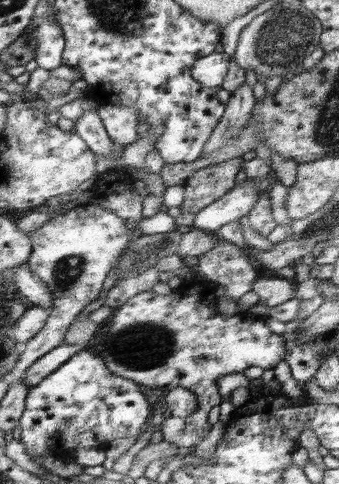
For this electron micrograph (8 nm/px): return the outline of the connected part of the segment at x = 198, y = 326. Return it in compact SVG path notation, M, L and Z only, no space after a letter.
M188 285L190 288L179 287L165 296L148 290L130 298L121 308L113 310L106 341L102 340L93 348L106 366L122 378L166 392L184 386L196 394L198 411L195 414L160 420L163 440L178 445L186 453L192 452L210 432L209 413L223 401L218 391L218 378L243 373L252 366L274 369L285 360L287 352L283 336L272 334L262 317L246 312L236 316L218 314L216 285L208 288L208 300L202 298L198 286Z

